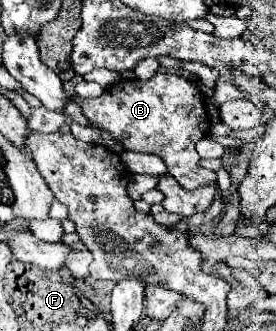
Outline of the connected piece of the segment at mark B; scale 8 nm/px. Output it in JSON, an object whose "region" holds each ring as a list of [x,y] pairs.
{"region":[[[155,73],[151,79],[125,79],[105,89],[101,97],[83,99],[73,95],[89,123],[107,131],[127,151],[155,153],[163,157],[169,173],[185,187],[197,189],[217,181],[217,173],[199,165],[201,157],[195,151],[195,143],[209,135],[211,123],[205,111],[205,95],[195,83],[185,77]]]}

